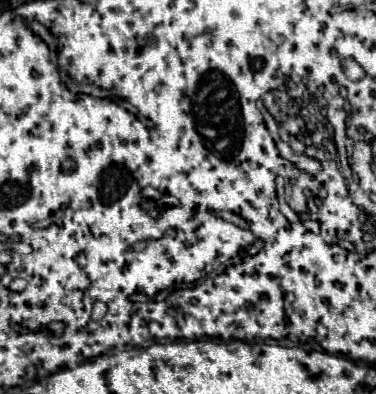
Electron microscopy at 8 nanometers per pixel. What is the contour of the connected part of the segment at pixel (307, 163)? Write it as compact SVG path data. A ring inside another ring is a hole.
M305 154L298 155L298 169L305 171L309 174L316 174L322 170L322 165L317 160L306 156Z

